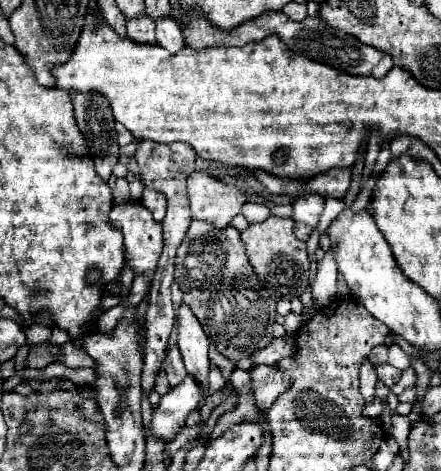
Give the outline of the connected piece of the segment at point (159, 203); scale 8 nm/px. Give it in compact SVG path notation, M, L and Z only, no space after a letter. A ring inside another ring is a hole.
M145 189L141 201L143 201L143 205L153 213L153 219L155 219L157 223L161 223L163 217L165 217L165 209L167 209L167 199L165 199L165 195L161 195L159 191L153 191L153 189Z

